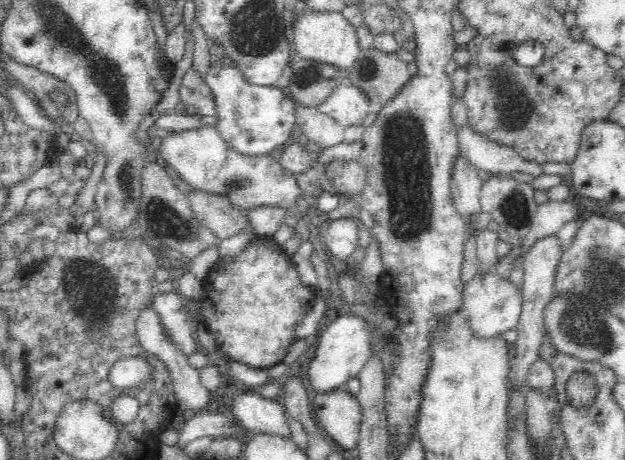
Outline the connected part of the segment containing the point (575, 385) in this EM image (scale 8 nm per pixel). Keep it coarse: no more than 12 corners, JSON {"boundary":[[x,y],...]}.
{"boundary":[[574,372],[563,386],[573,408],[592,406],[598,398],[597,379]]}

